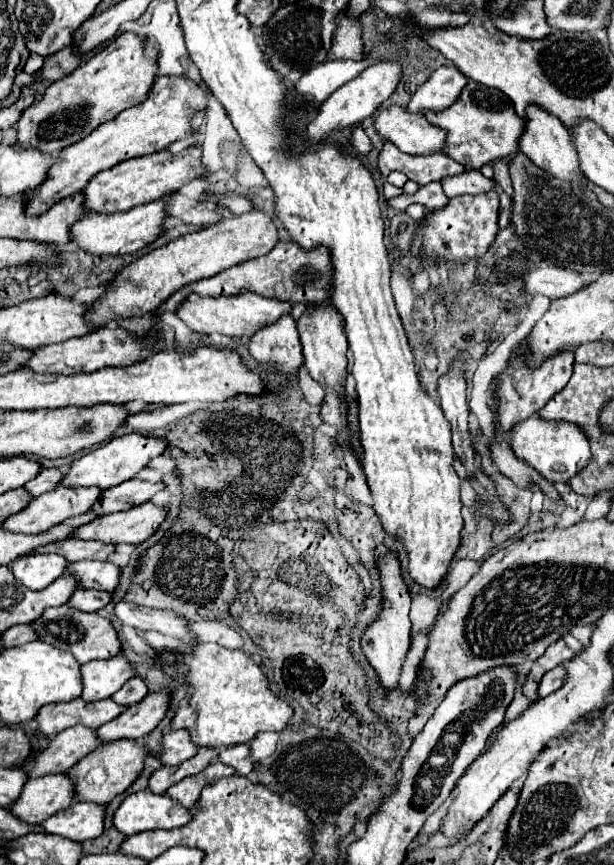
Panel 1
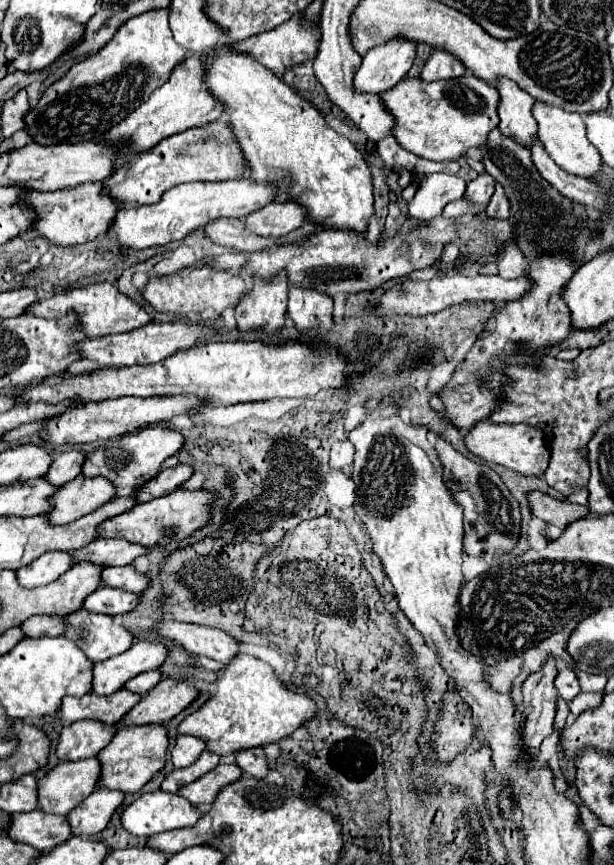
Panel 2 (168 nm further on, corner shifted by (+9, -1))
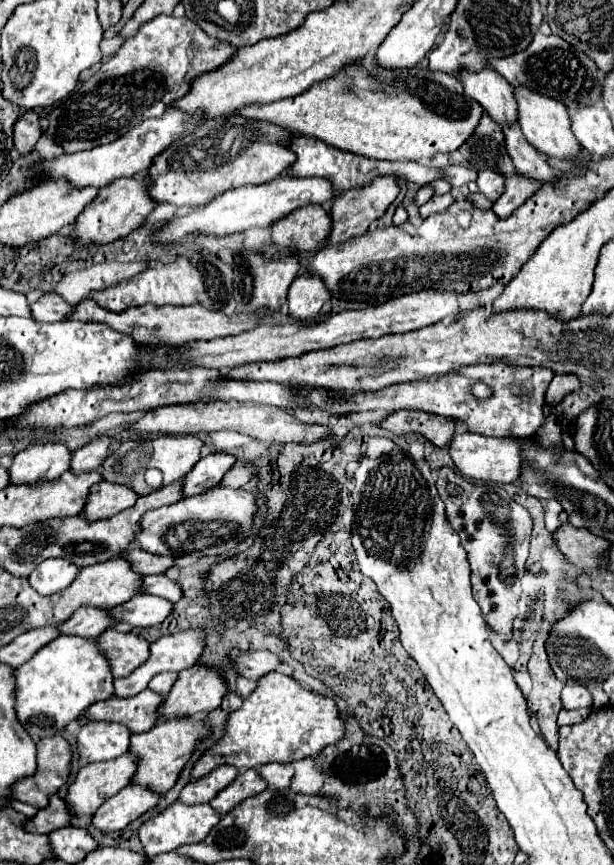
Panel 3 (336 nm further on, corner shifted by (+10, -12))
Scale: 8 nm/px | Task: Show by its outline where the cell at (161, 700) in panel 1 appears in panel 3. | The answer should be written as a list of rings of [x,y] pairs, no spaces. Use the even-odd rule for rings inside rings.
[[[196,663],[190,669],[180,671],[176,685],[160,705],[162,717],[192,717],[204,715],[220,707],[228,689],[224,675],[208,665]]]

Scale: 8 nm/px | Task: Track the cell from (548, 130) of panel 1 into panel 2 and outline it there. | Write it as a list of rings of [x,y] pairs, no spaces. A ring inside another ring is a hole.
[[[501,80],[497,84],[497,90],[499,90],[499,130],[501,134],[505,134],[507,138],[513,138],[517,144],[525,146],[525,148],[531,148],[533,142],[537,140],[537,120],[533,118],[533,104],[535,100],[521,88],[515,86],[515,82],[509,82],[509,80]]]

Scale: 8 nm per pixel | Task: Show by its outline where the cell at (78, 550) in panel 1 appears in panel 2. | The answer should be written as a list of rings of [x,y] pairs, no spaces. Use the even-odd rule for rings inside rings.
[[[95,538],[87,546],[73,550],[73,562],[91,562],[97,566],[127,566],[131,564],[137,556],[145,554],[145,546],[125,542],[123,538]]]

